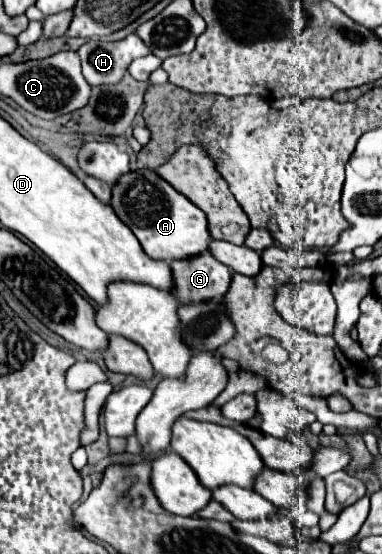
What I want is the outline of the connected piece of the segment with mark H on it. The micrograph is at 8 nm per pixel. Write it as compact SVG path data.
M131 34L119 42L89 40L77 54L81 56L83 76L91 86L113 86L121 82L135 58L149 54L149 48L137 34Z

